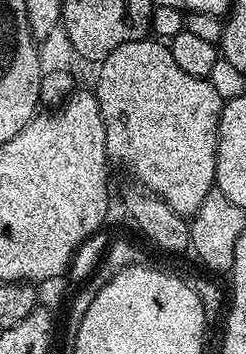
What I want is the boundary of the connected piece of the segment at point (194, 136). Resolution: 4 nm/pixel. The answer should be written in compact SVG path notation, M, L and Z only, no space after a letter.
M149 37L120 44L120 48L112 51L97 70L98 86L93 87L93 92L104 120L107 155L113 161L115 158L142 185L139 187L164 199L176 213L194 215L215 189L218 125L224 94L213 86L213 81L188 76L188 72L183 72L180 64L176 64L167 43Z

